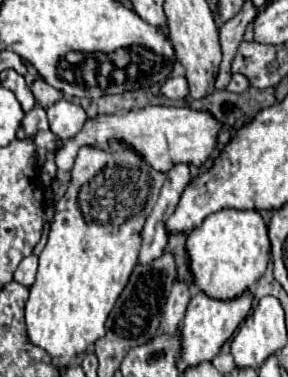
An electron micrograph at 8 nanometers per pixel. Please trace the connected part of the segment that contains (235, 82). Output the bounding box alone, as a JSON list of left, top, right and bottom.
[226,74,250,92]

